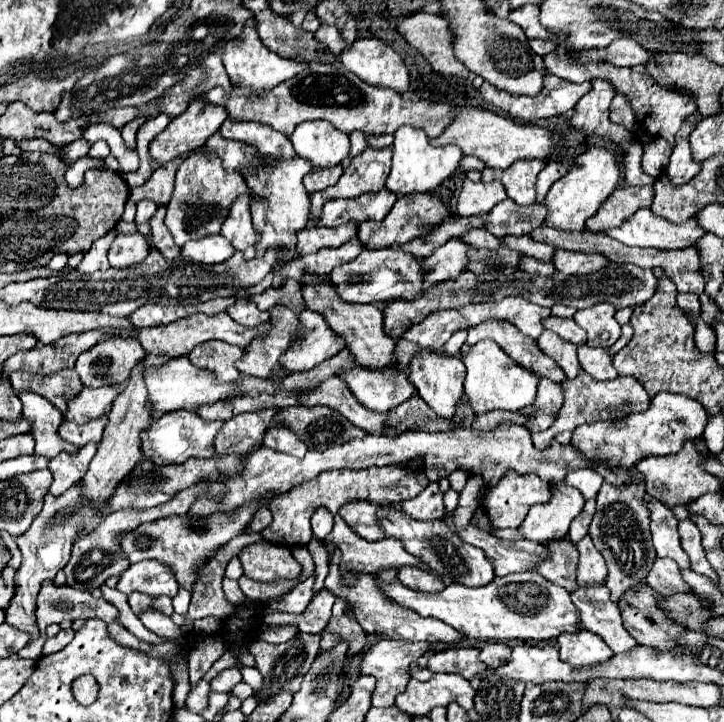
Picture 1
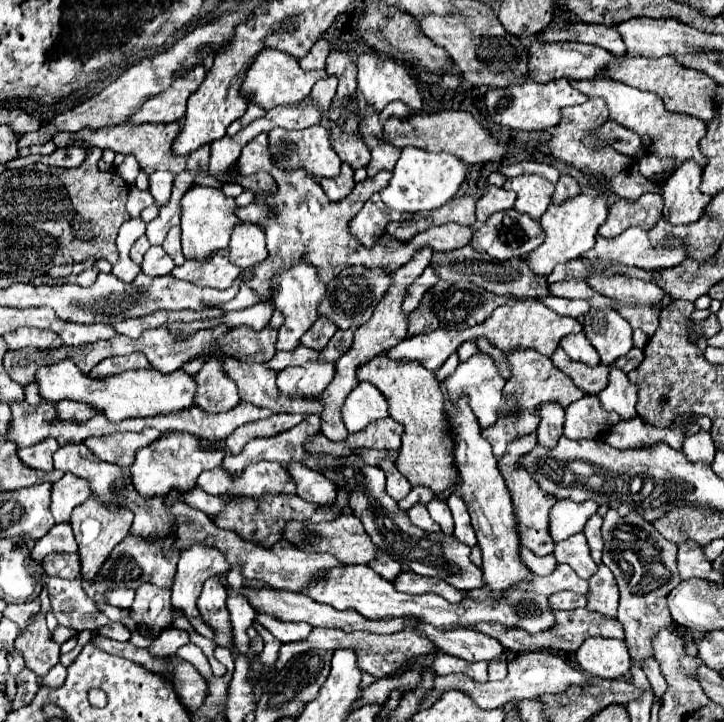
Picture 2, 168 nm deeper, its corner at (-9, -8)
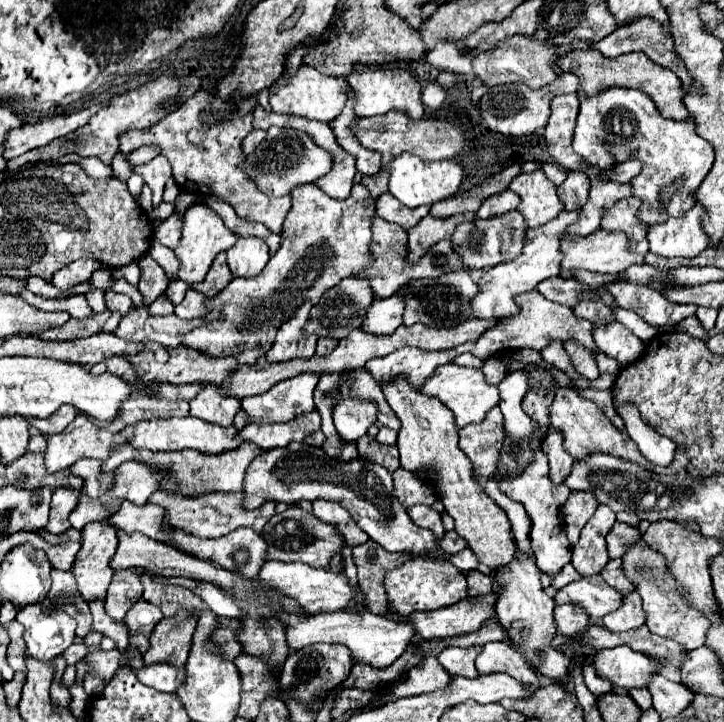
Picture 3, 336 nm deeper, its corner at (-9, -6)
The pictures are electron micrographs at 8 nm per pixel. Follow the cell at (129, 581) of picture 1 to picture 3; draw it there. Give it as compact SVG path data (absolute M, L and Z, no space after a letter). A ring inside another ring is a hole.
M139 599L125 615L125 625L129 631L129 647L133 647L139 653L145 653L149 649L149 637L153 633L153 627L163 619L161 611L153 607L153 603L147 603L145 599Z

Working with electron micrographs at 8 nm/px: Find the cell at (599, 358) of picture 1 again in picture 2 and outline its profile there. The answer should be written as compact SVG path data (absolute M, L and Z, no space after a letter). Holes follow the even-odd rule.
M615 365L609 367L609 385L599 393L601 405L607 411L617 411L623 419L633 419L637 415L637 387L627 379L625 373L621 373L621 369L617 369Z

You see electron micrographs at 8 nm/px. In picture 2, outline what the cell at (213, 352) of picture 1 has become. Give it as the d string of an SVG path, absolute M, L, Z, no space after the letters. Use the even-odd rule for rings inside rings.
M223 351L215 353L205 361L203 369L195 375L197 379L195 405L211 413L227 411L239 403L237 385L233 385L231 377L227 377L225 369L221 369L223 357L225 357Z

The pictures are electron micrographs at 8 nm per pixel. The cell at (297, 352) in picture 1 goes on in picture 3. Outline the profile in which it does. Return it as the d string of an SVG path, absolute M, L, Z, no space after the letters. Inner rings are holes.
M301 373L281 381L267 393L241 399L241 409L249 415L249 423L285 423L315 409L313 391L319 383L315 373Z

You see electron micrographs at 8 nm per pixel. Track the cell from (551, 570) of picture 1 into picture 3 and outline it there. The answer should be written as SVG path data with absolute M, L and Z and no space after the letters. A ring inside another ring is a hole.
M557 605L555 625L567 639L575 639L589 625L589 615L577 605Z

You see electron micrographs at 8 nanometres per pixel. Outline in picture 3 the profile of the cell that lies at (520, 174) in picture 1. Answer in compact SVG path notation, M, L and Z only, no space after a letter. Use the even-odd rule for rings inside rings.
M541 169L535 173L521 173L511 181L509 189L521 197L517 211L521 211L525 217L527 227L539 227L563 211L563 203L555 193L555 185Z

